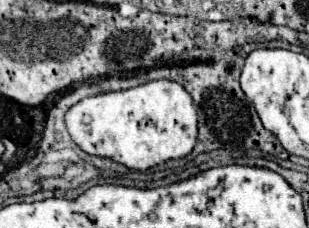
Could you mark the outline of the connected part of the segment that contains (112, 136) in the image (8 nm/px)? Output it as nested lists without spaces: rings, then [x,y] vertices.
[[[164,79],[136,89],[86,97],[66,113],[68,133],[84,153],[112,159],[136,171],[186,157],[196,145],[196,121],[190,93],[180,83]]]

